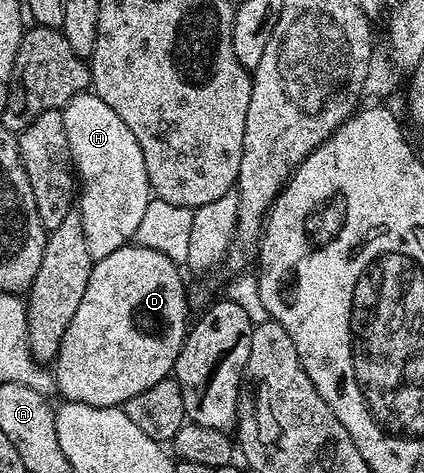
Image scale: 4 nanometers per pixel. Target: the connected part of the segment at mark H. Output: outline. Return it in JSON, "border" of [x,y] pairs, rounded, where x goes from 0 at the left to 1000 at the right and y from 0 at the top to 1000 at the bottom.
{"border":[[[224,195],[186,197],[149,233],[156,288],[170,321],[177,372],[184,376],[184,440],[193,455],[193,488],[203,488],[203,522],[212,522],[219,548],[269,539],[290,518],[304,516],[325,488],[325,469],[344,448],[354,423],[344,345],[335,336],[335,311],[316,294],[316,277],[269,243],[250,218]]]}

